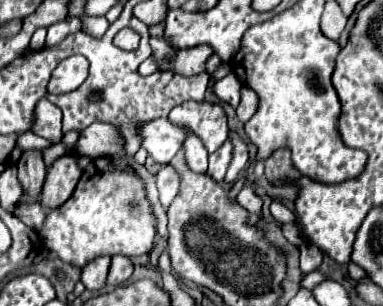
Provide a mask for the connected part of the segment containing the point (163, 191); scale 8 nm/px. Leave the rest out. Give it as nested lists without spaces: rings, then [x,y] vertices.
[[[167,164],[165,170],[161,170],[155,178],[157,178],[157,190],[159,190],[161,206],[167,208],[167,206],[173,202],[173,198],[177,196],[177,192],[179,192],[179,176],[177,176],[177,172]]]

